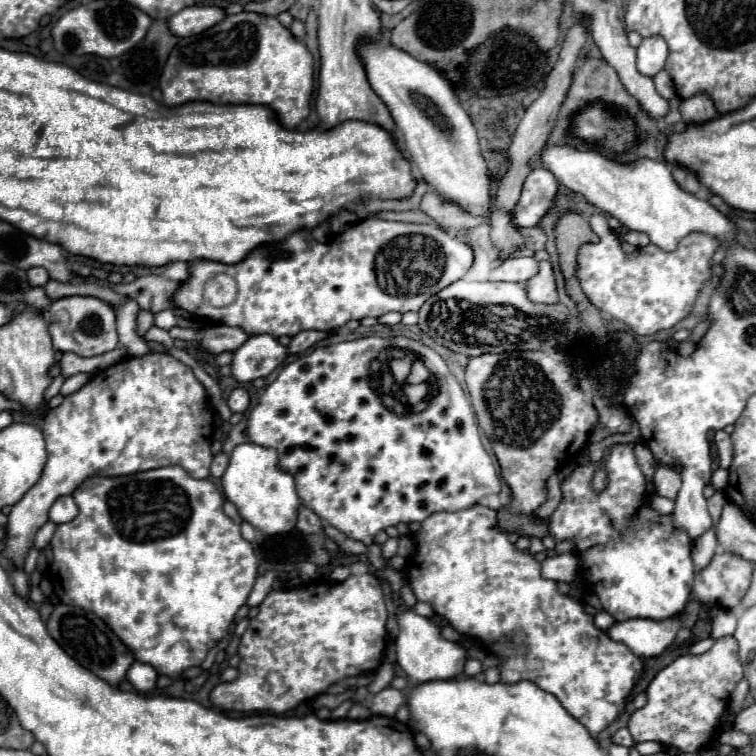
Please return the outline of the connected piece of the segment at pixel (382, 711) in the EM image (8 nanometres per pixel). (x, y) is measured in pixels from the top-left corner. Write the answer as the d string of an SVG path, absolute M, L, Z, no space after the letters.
M385 687L385 689L379 691L377 695L373 695L371 713L373 713L373 715L387 715L387 717L393 717L395 711L401 707L403 701L405 701L403 691L395 689L395 687Z

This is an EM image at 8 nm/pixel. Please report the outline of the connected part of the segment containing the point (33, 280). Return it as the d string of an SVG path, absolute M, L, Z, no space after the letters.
M33 267L33 269L29 269L27 271L27 277L29 277L29 283L33 285L33 287L45 287L45 283L47 283L47 279L49 279L49 273L43 269L43 267Z

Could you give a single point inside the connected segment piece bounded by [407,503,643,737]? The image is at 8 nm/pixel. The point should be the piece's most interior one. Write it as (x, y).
(465, 567)

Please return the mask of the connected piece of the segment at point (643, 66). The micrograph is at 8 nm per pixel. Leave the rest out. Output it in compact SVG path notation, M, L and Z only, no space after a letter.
M645 37L641 41L641 45L637 47L637 69L647 75L653 77L657 75L663 65L667 61L667 43L663 37Z

